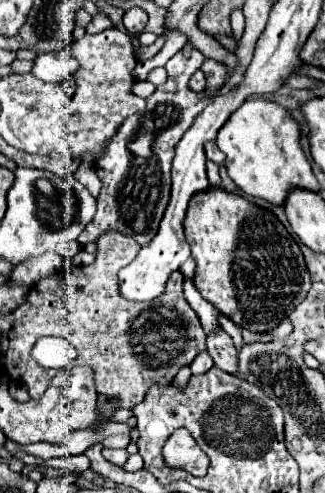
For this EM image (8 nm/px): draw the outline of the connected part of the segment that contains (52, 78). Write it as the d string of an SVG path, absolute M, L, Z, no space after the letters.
M60 50L58 52L48 52L48 54L40 54L34 58L34 68L32 74L36 78L40 78L42 82L62 82L62 80L72 80L74 72L76 72L76 60L72 56L66 56L64 60L68 60L68 64L64 64L64 68L58 68L58 56L66 56L68 50Z

